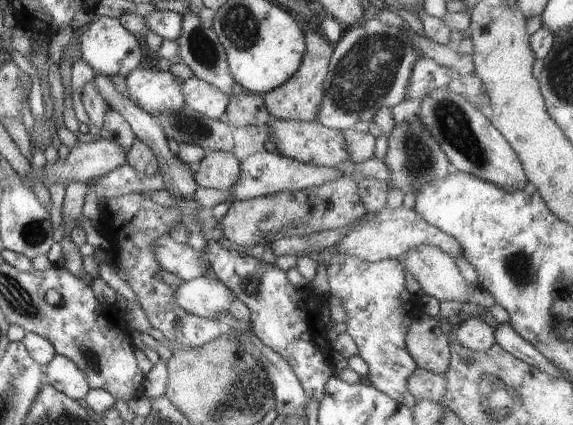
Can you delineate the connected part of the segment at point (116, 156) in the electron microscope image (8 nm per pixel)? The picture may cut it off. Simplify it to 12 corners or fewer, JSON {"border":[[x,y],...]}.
{"border":[[101,139],[79,143],[66,159],[21,176],[38,183],[86,182],[127,164],[122,145]]}

